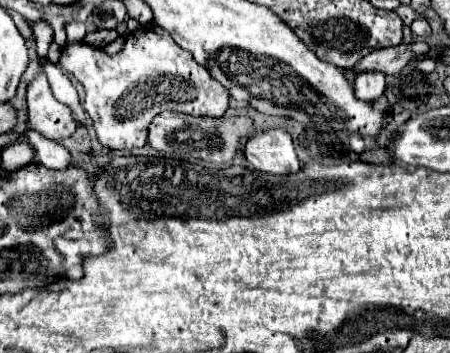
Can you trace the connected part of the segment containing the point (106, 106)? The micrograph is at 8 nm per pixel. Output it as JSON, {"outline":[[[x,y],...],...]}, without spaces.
{"outline":[[[145,24],[133,30],[125,40],[123,50],[117,54],[105,54],[103,50],[97,50],[85,42],[67,44],[63,46],[59,66],[83,84],[83,108],[93,120],[97,138],[103,146],[115,150],[145,146],[147,126],[163,110],[221,118],[229,108],[227,90],[157,24]]]}

